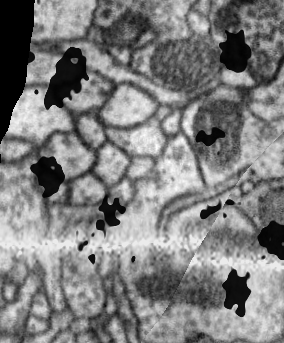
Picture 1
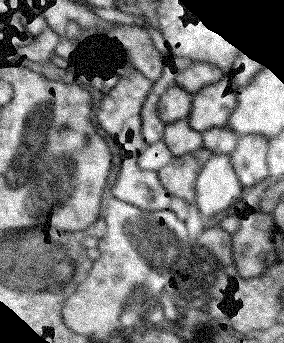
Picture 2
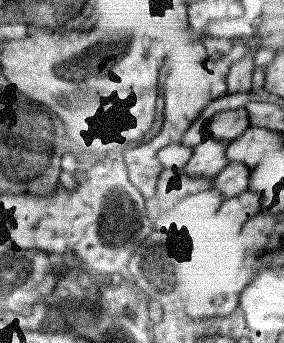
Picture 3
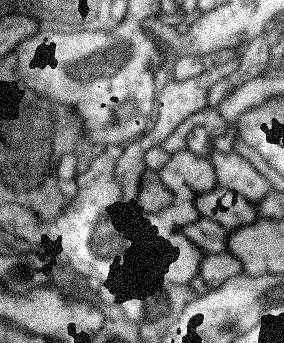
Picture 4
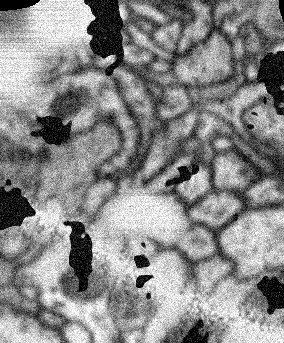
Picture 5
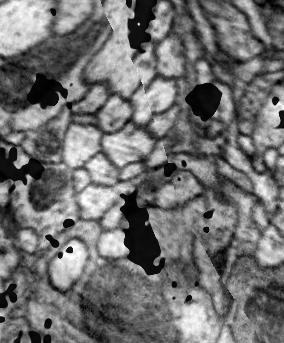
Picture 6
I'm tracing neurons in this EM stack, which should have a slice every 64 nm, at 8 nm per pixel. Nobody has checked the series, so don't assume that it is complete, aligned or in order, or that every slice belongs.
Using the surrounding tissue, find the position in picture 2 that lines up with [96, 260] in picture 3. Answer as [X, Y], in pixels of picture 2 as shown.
[148, 320]

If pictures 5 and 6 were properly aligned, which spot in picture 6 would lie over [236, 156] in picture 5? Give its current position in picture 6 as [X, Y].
[190, 54]

